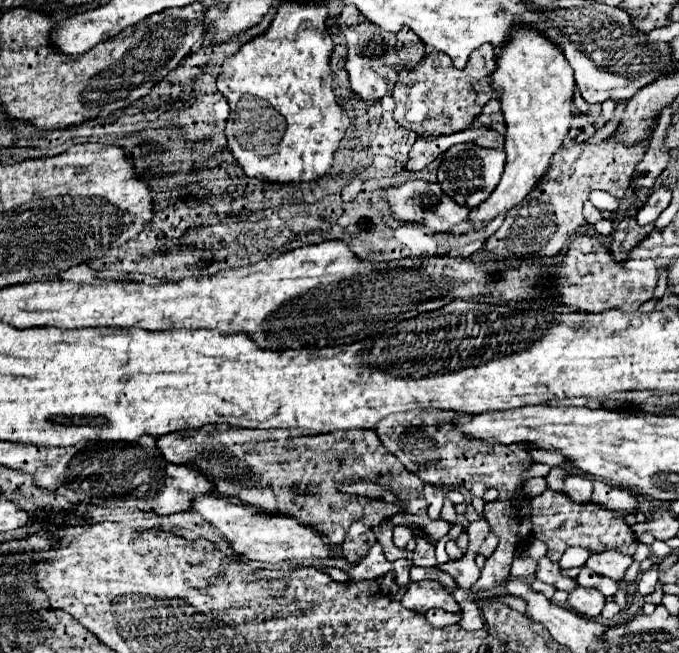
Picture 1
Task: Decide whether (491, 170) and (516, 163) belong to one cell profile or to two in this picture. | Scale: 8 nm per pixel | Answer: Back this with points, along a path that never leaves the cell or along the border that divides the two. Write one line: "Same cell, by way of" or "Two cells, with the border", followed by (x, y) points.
Two cells, with the border (473, 208), (486, 201), (494, 192), (494, 189), (496, 189), (498, 183), (500, 183), (507, 159), (504, 148)

